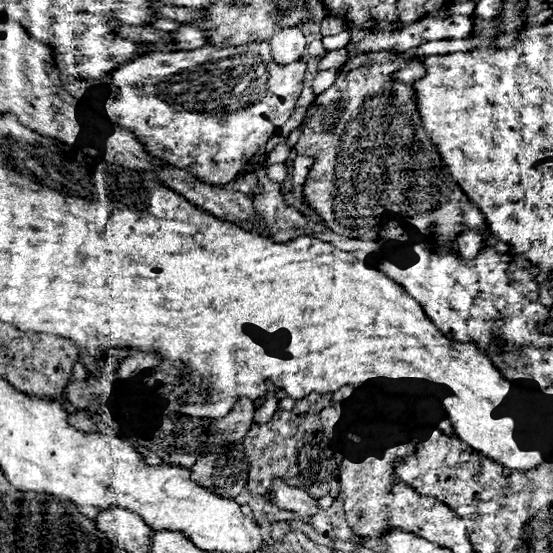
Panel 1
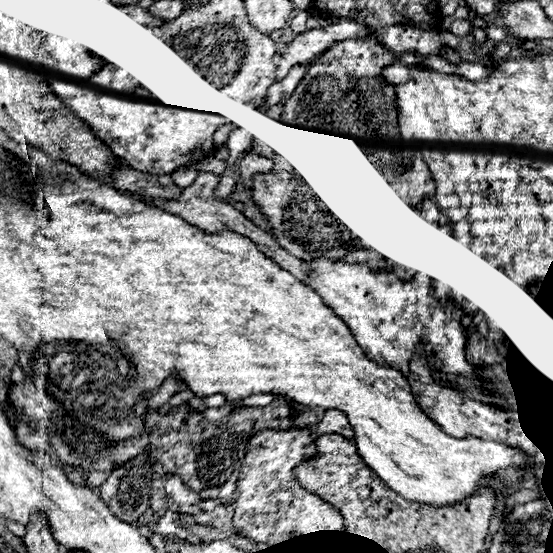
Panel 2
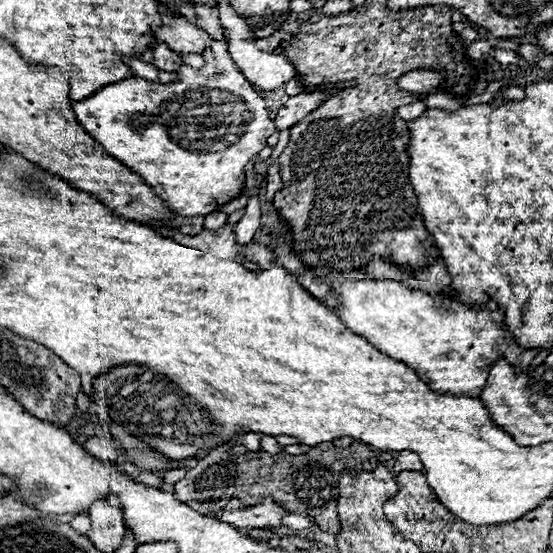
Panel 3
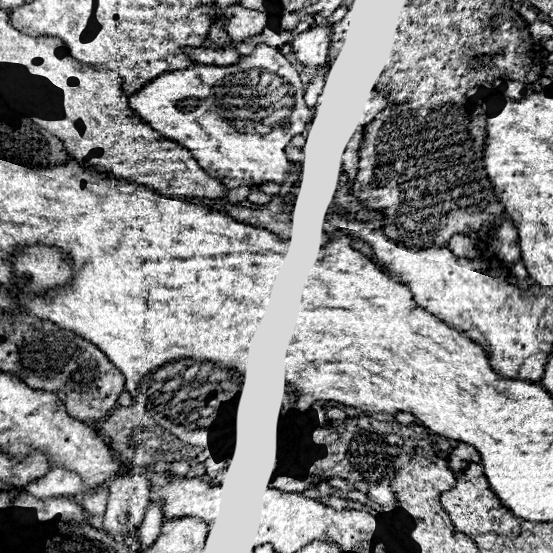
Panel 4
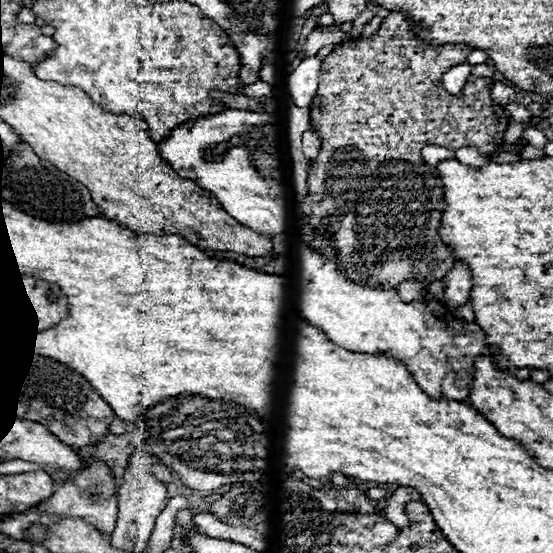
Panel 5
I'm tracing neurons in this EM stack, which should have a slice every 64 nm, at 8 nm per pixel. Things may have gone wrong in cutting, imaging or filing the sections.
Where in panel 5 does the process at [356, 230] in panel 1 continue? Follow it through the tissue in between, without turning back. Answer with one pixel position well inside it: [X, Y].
[380, 99]

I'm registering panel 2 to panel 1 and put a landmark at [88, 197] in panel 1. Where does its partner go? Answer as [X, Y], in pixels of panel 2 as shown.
[26, 208]

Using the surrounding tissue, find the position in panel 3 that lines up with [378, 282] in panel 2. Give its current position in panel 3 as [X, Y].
[441, 319]

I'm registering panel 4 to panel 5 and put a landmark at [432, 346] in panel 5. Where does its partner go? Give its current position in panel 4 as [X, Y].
[510, 315]

